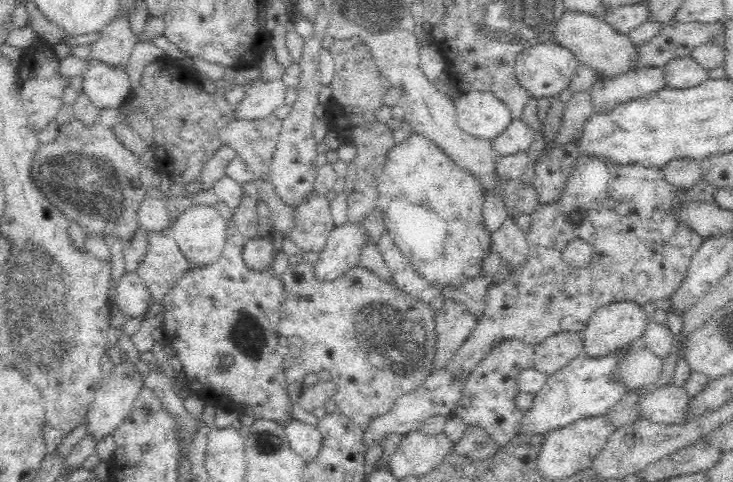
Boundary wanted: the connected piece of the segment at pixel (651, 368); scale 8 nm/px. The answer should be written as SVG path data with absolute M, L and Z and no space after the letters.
M638 344L626 352L624 360L614 370L614 377L624 382L628 390L637 392L660 380L663 362L645 346Z

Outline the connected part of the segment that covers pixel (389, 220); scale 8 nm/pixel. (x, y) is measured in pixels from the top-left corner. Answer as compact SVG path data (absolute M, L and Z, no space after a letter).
M411 131L410 136L388 151L377 184L379 210L385 228L396 246L408 257L412 266L431 284L458 286L470 278L480 276L481 258L491 250L491 237L484 224L485 190L476 176L462 169L444 150L428 141L422 134Z

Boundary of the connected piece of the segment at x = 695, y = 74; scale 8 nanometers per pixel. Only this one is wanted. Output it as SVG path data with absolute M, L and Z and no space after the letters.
M678 58L664 66L666 86L677 89L688 89L710 79L709 71L696 60Z

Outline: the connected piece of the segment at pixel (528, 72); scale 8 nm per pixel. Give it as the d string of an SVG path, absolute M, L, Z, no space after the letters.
M551 40L546 44L537 43L534 47L528 47L528 50L524 50L516 57L515 76L530 96L551 97L560 94L570 84L579 64L568 47L561 46Z

